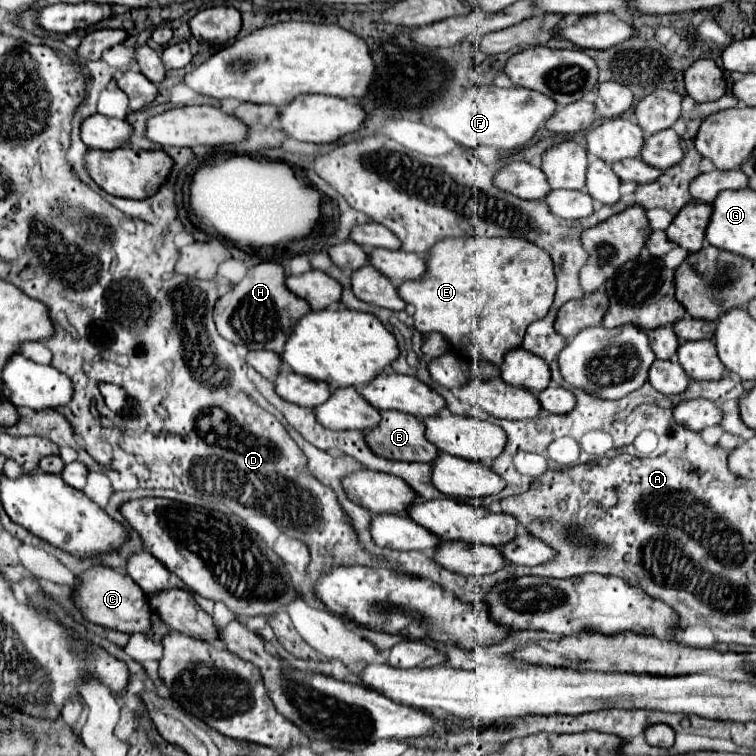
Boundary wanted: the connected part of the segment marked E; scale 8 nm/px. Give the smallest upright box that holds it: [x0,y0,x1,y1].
[398,237,556,365]

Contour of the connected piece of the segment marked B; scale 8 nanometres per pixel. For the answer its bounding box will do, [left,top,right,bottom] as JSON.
[366,411,440,463]

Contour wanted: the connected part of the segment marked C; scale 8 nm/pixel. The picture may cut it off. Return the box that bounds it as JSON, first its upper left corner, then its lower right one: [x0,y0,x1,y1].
[76,567,152,633]

